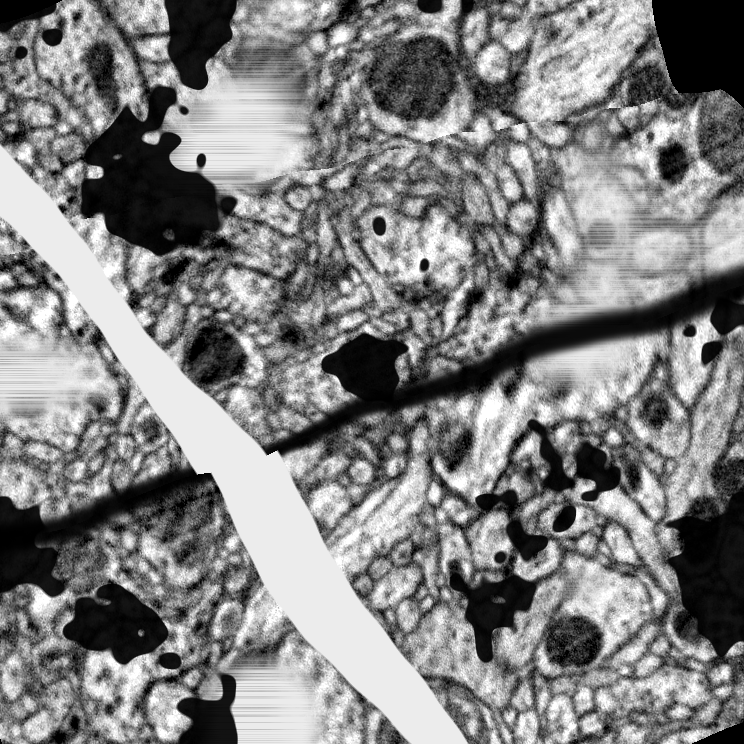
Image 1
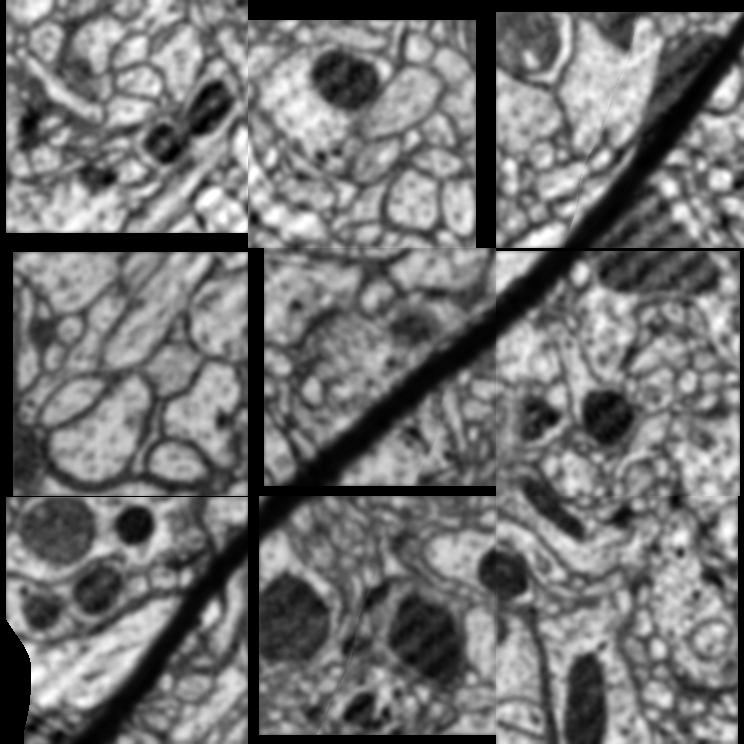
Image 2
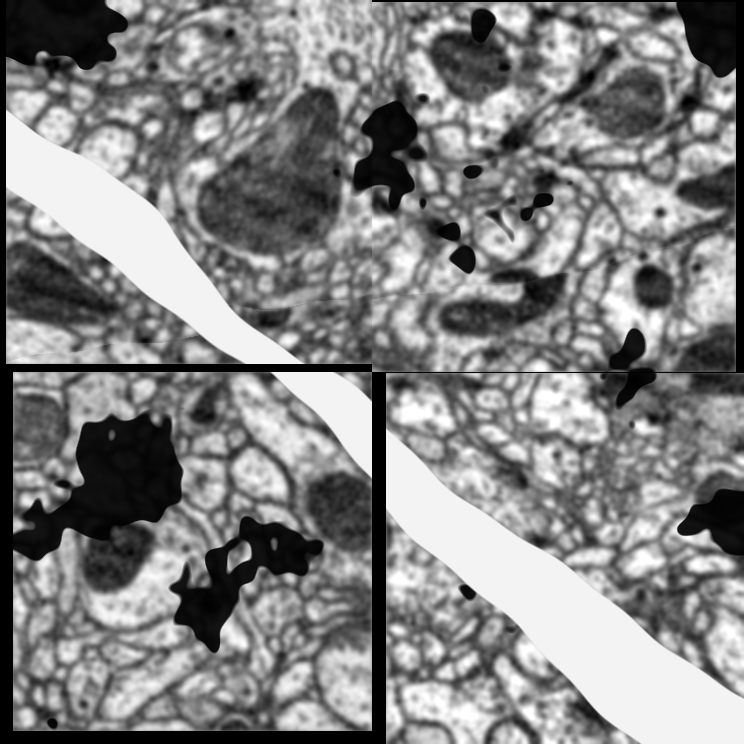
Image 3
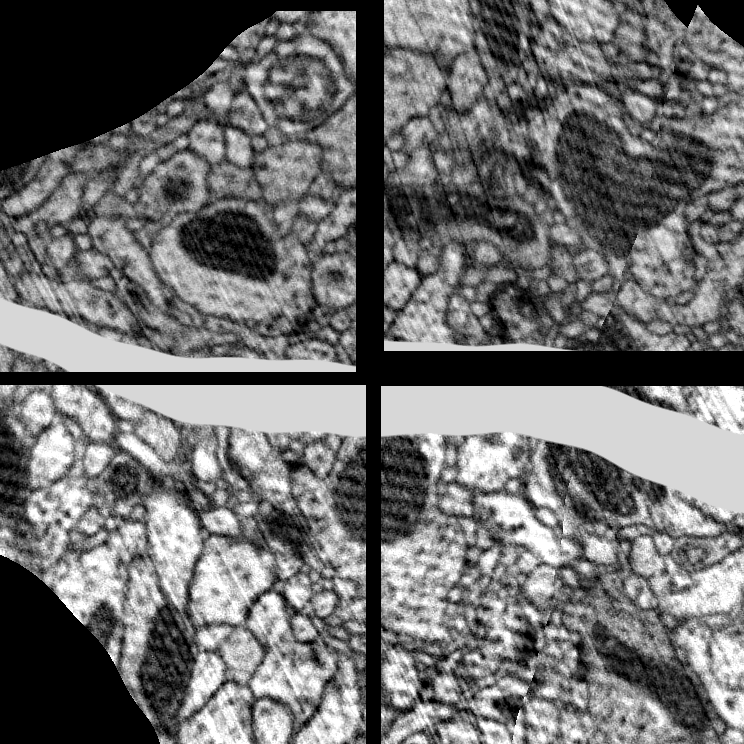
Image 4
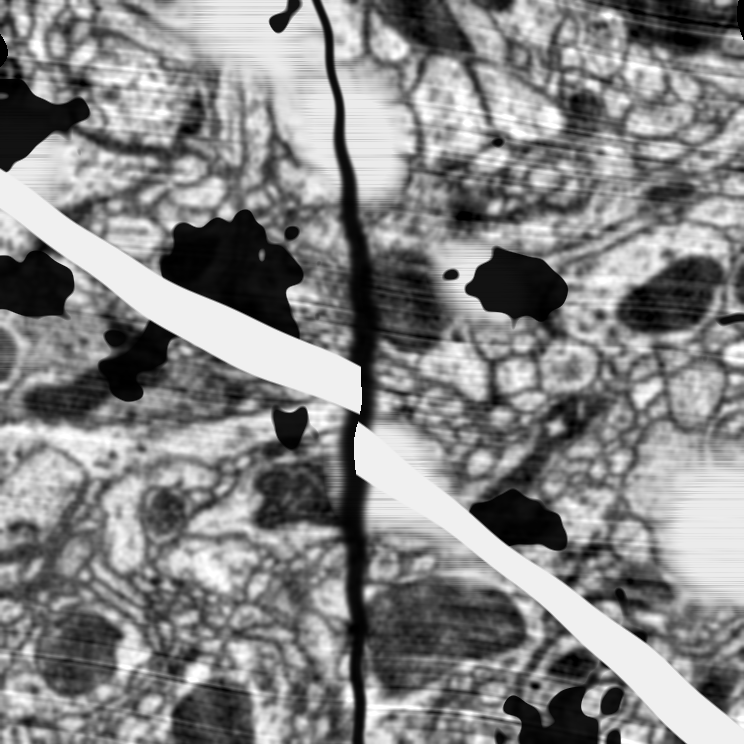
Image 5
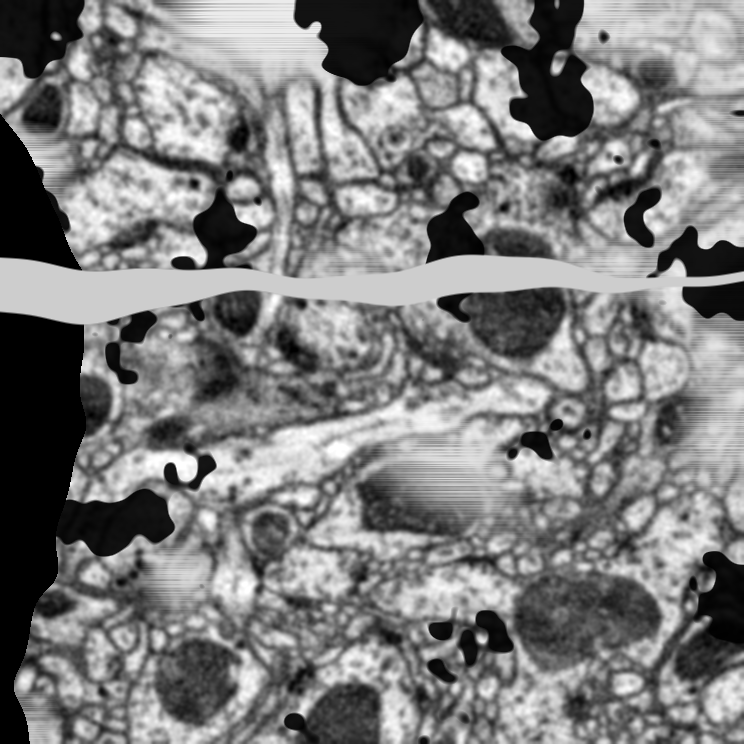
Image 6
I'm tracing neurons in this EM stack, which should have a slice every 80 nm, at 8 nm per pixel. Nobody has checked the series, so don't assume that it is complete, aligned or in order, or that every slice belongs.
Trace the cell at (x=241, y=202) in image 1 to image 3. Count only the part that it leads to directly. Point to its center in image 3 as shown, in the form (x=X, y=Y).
(x=602, y=231)

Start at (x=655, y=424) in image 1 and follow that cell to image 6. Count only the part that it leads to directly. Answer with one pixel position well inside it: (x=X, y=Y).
(x=567, y=142)

